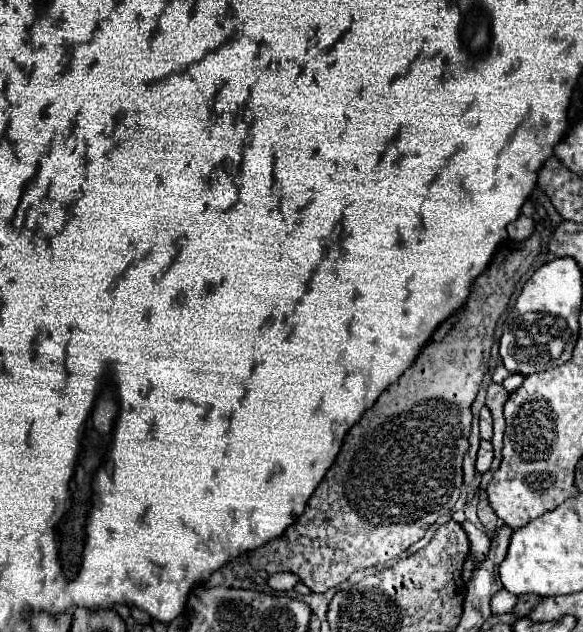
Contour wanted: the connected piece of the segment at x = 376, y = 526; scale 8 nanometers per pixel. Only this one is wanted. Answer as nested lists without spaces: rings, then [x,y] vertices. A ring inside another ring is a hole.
[[[535,233],[531,235],[529,239],[525,241],[513,241],[513,239],[507,239],[505,243],[499,245],[493,261],[489,263],[489,269],[485,273],[481,273],[475,283],[473,283],[473,289],[471,289],[471,295],[467,299],[467,303],[461,307],[461,311],[457,311],[455,315],[451,315],[447,321],[441,323],[441,327],[433,333],[433,337],[429,339],[429,343],[423,347],[423,351],[419,353],[417,361],[403,373],[403,377],[399,379],[399,383],[395,385],[389,385],[389,389],[377,399],[377,403],[363,415],[363,419],[351,427],[351,431],[347,433],[345,441],[343,441],[343,447],[339,451],[339,457],[335,459],[335,463],[331,465],[331,469],[327,471],[325,479],[321,481],[321,485],[317,487],[317,491],[313,493],[305,513],[283,533],[283,537],[255,549],[249,553],[249,563],[251,567],[255,567],[257,571],[267,571],[269,575],[273,573],[283,573],[283,571],[291,571],[291,573],[297,573],[301,577],[301,581],[315,593],[325,593],[333,587],[337,587],[339,583],[347,581],[355,571],[361,571],[361,569],[367,569],[367,567],[373,567],[373,565],[379,565],[379,563],[387,563],[389,559],[395,559],[399,557],[411,543],[419,541],[425,531],[445,513],[451,513],[451,509],[455,507],[459,495],[461,495],[461,485],[463,485],[463,469],[461,469],[461,463],[463,463],[463,457],[465,457],[465,451],[469,447],[469,431],[471,431],[471,421],[473,421],[473,415],[471,415],[471,403],[475,401],[477,393],[479,393],[479,383],[483,381],[483,375],[487,371],[487,365],[485,365],[485,345],[489,345],[489,359],[491,359],[491,345],[495,343],[495,327],[497,327],[497,321],[501,319],[501,315],[507,311],[507,305],[509,305],[509,299],[511,295],[515,293],[515,285],[517,281],[523,277],[523,273],[529,271],[529,267],[533,265],[533,261],[537,259],[537,255],[541,253],[541,235]]]

